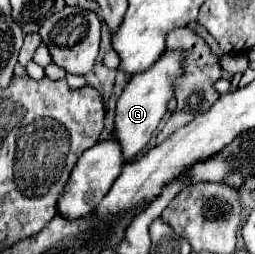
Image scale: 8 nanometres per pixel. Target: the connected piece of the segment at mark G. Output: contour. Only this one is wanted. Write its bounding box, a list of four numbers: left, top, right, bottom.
[113,51,185,163]

